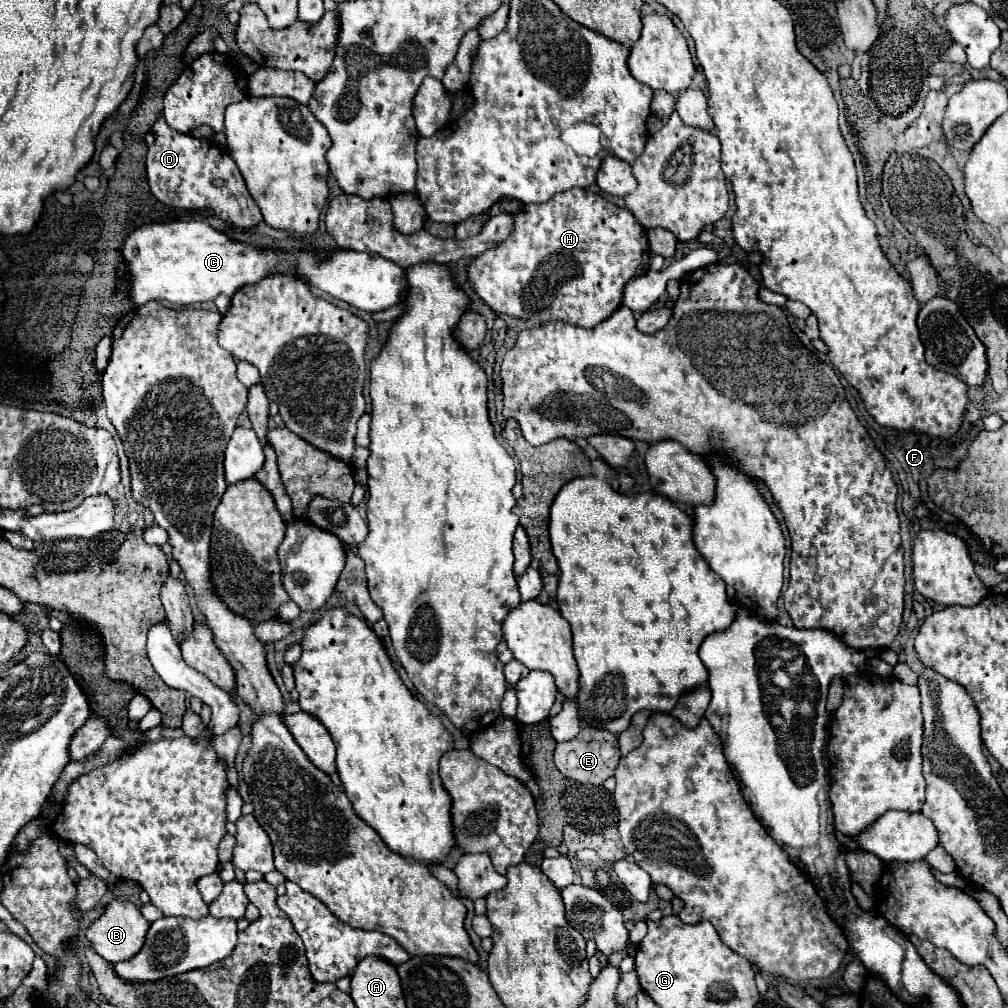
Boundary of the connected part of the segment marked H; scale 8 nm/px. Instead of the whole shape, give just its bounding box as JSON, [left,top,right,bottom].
[470,188,648,328]

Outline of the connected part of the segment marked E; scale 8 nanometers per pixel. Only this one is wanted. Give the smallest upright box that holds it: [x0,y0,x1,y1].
[554,728,616,784]

